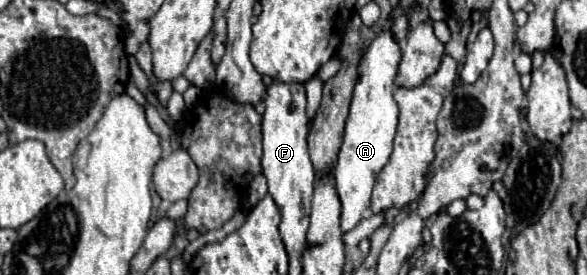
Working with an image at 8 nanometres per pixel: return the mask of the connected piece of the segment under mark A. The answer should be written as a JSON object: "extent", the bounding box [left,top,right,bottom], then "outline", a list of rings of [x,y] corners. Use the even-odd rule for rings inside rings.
{"extent":[333,29,401,231],"outline":[[[383,29],[367,47],[359,63],[359,79],[355,83],[349,119],[345,123],[343,145],[339,151],[339,161],[333,169],[335,189],[341,199],[341,229],[349,231],[361,221],[361,213],[371,203],[371,191],[377,173],[385,163],[389,163],[393,137],[397,129],[397,103],[393,99],[393,83],[397,77],[397,67],[401,61],[401,49],[397,39],[393,39],[391,29]]]}

